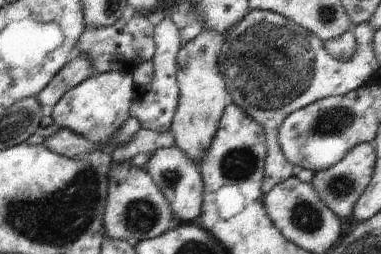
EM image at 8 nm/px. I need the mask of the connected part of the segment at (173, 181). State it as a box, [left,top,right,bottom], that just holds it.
[144,145,204,223]

